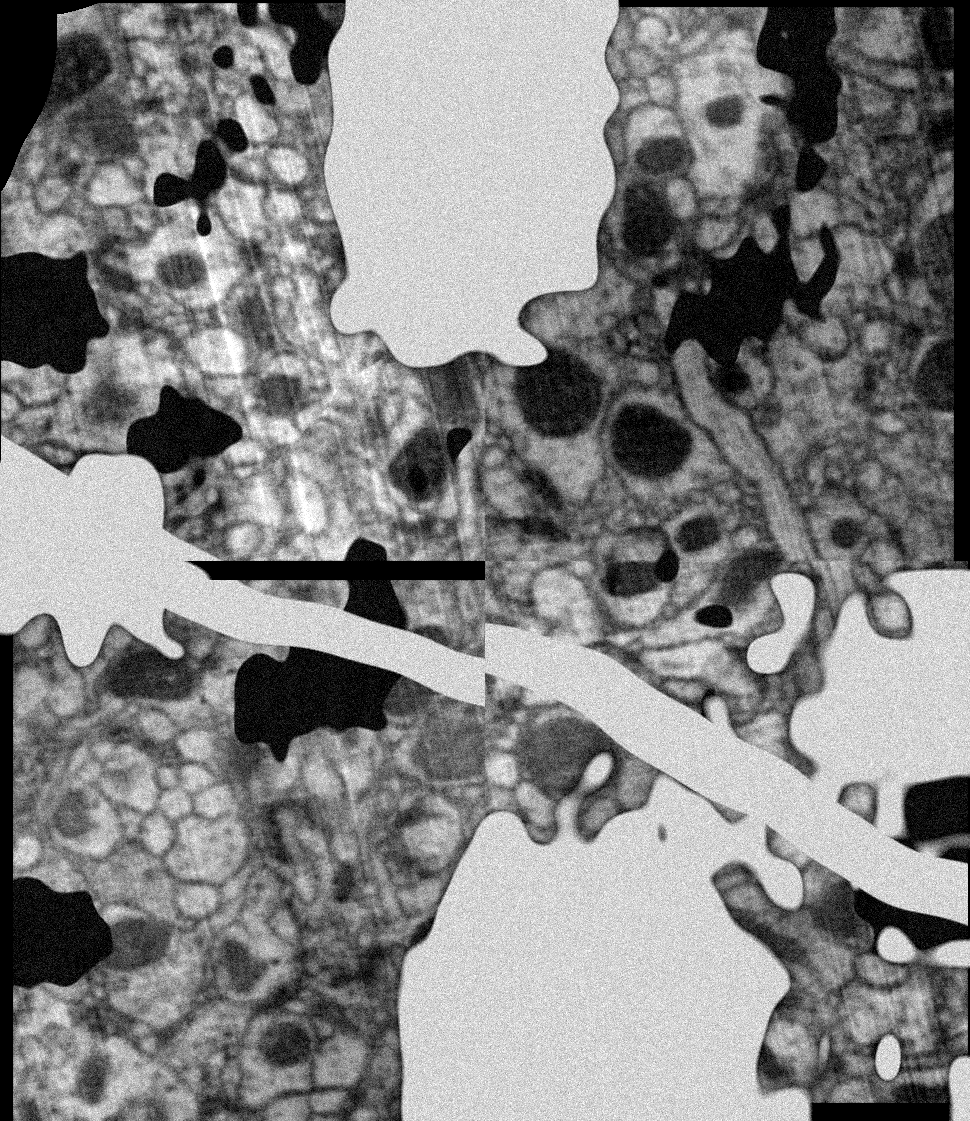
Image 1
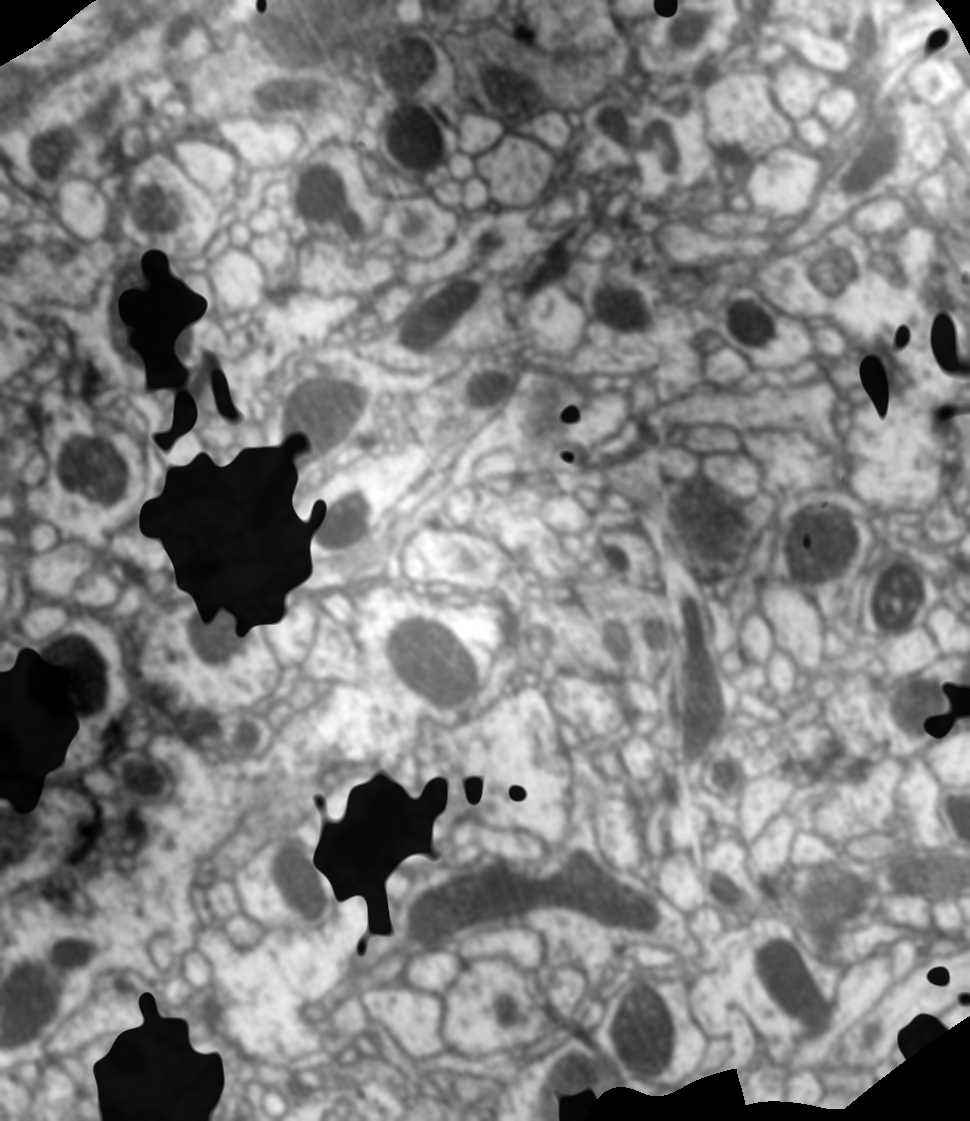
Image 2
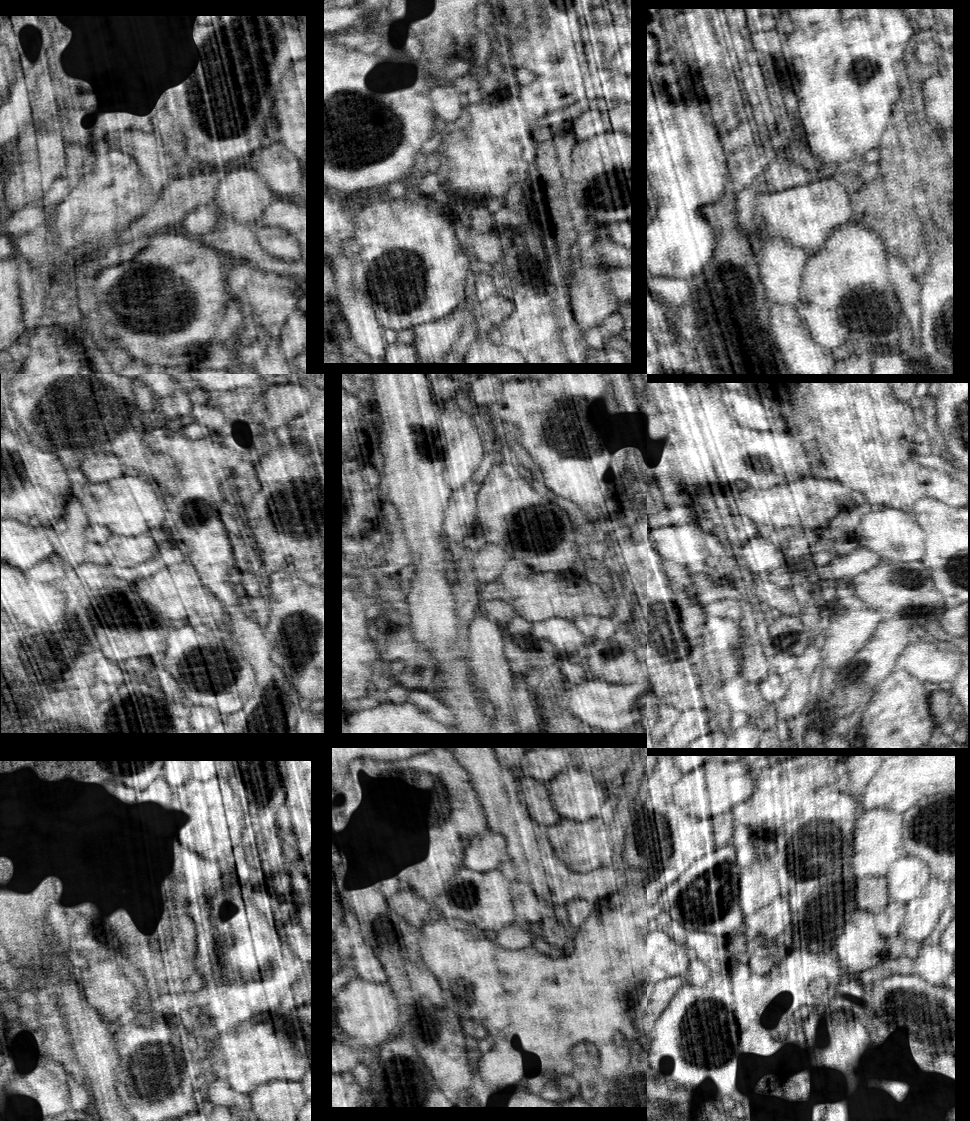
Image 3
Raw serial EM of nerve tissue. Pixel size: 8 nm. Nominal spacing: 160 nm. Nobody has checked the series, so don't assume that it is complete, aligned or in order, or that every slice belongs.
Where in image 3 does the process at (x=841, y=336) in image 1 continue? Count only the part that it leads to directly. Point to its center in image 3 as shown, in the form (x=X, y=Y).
(x=809, y=363)

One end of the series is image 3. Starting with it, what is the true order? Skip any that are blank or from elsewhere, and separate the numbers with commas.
3, 2, 1

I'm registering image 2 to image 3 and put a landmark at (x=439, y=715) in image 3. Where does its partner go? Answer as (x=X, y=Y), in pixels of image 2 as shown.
(x=557, y=372)

